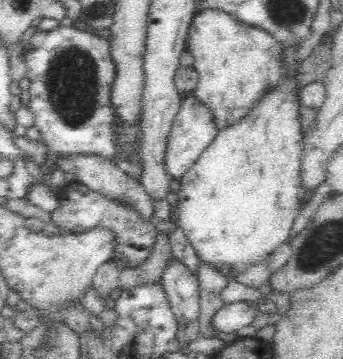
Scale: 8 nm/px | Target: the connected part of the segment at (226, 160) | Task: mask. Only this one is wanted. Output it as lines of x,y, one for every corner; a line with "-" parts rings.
281,44
281,63
283,63
282,77
272,88
265,91
258,99
243,113
243,118
239,118
233,124
227,124
225,128
218,130
213,142
203,149
203,152
194,160
194,163
187,169
187,172
178,178
180,189
177,192
177,216
178,226
183,230
185,236
194,248
198,257
206,260
208,264
213,265
218,271
234,270
240,267
250,267
264,260
275,248
281,246
289,239
292,225
297,217
298,208
296,202
300,195
300,160
302,157
303,128
301,128
301,83
299,83
299,45

